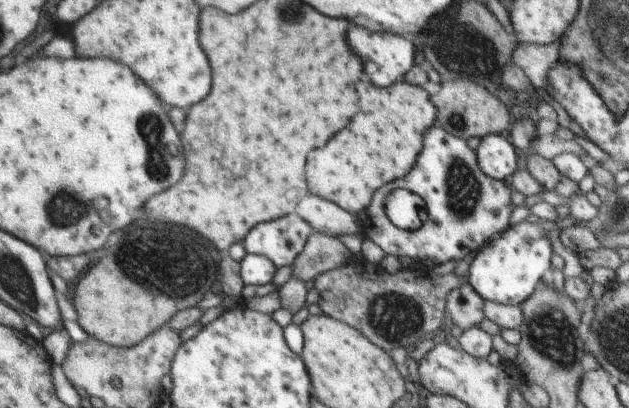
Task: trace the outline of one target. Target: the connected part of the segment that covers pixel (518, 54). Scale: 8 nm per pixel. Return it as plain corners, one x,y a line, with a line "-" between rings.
561,40
542,45
517,43
512,47
512,62
522,68
532,86
546,88
548,70
559,60
561,46

